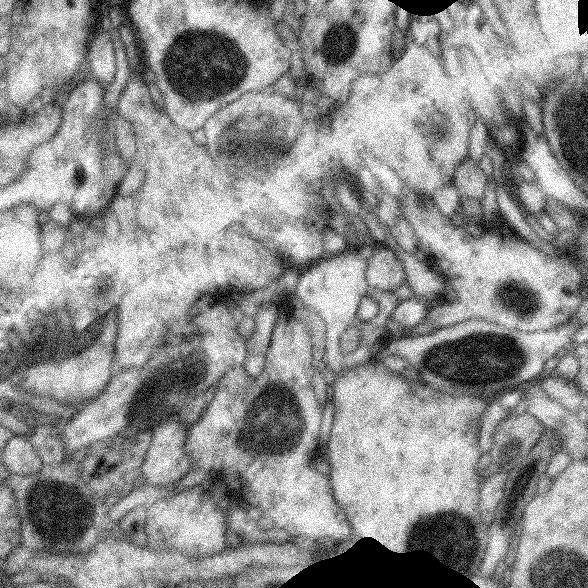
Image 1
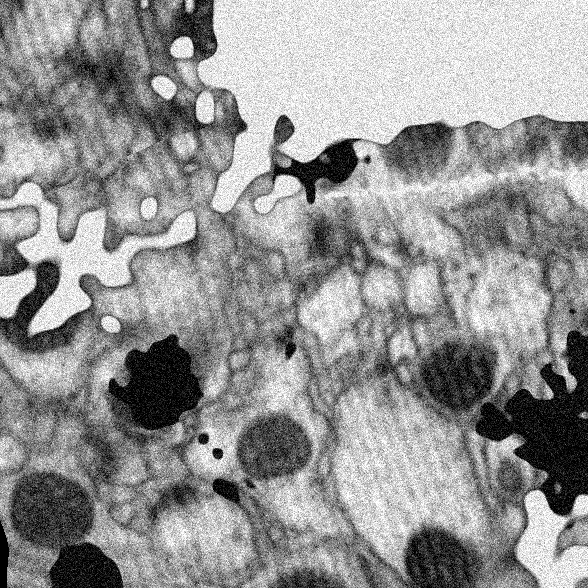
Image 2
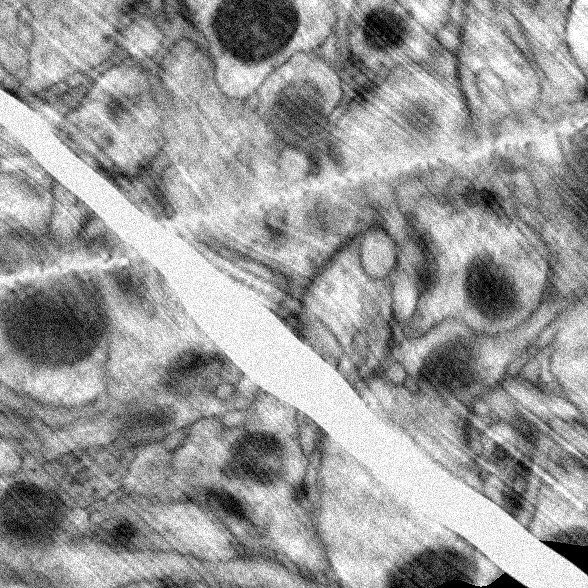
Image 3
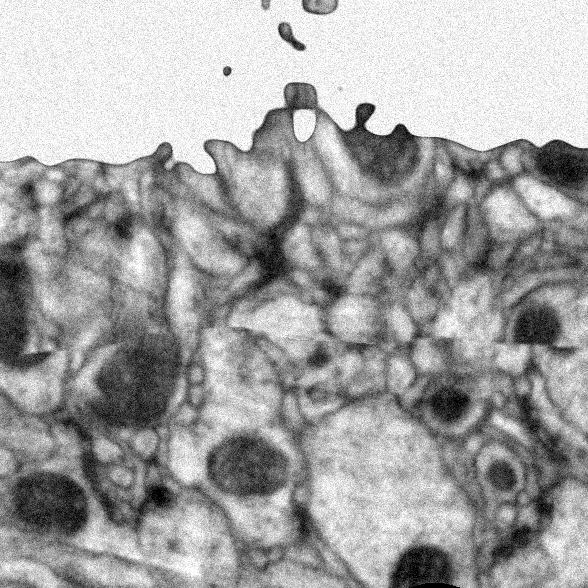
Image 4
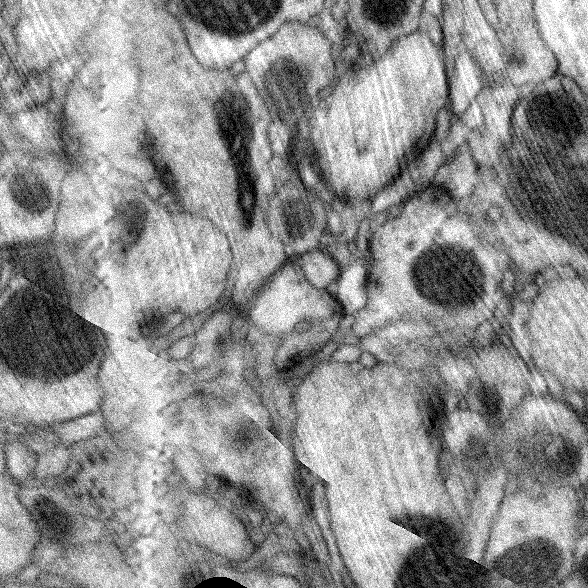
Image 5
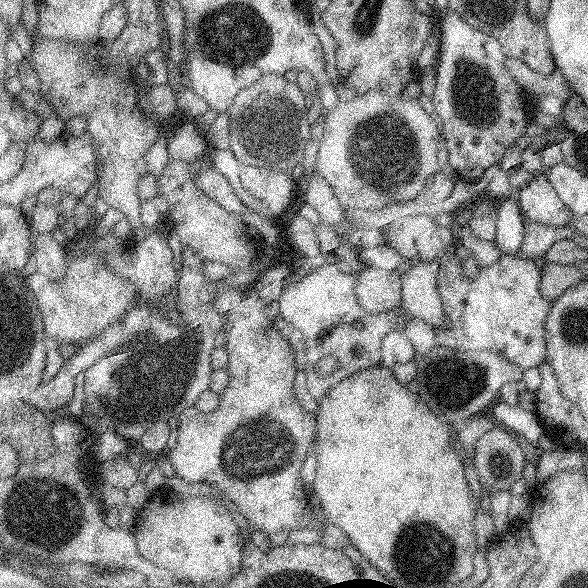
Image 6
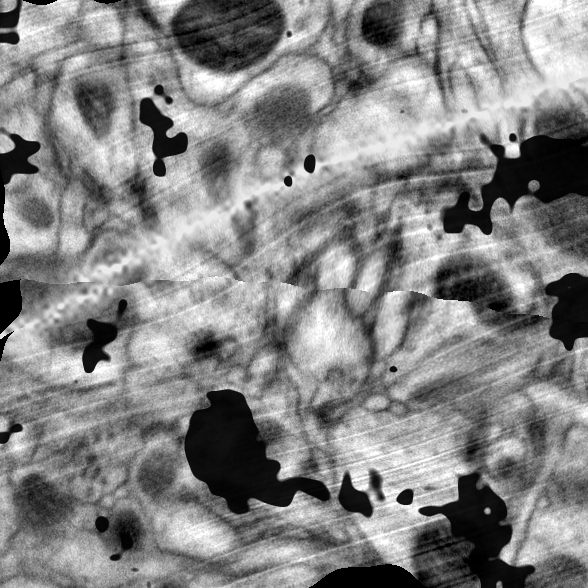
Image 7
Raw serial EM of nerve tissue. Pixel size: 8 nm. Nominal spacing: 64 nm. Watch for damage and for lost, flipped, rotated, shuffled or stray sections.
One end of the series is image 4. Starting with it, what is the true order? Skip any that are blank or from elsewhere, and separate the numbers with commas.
4, 6, 2, 1, 3, 7, 5

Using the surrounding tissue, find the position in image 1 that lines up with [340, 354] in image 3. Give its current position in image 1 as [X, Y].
[329, 343]

